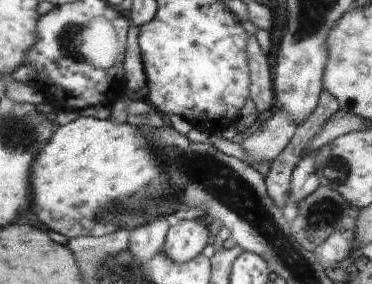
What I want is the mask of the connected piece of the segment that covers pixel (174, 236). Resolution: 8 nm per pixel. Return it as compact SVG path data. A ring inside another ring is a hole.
M203 219L196 220L178 220L172 221L169 225L168 232L166 234L165 242L162 246L162 252L166 256L170 257L170 260L174 262L188 262L193 258L196 258L198 254L202 253L204 247L212 242L208 237L208 228L206 228L206 221Z

